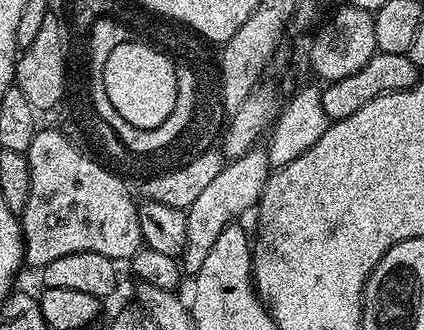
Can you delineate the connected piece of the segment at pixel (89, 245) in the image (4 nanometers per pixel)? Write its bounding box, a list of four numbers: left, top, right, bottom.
[77,152,144,263]

